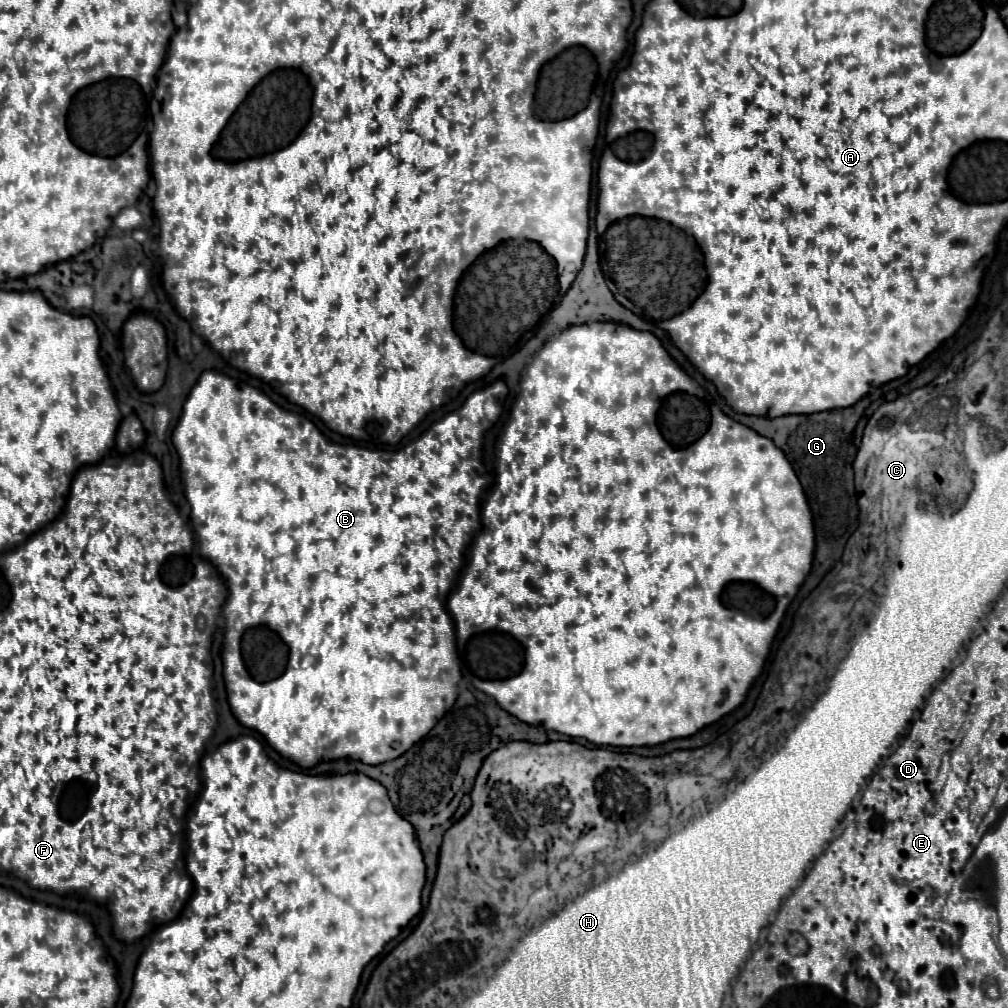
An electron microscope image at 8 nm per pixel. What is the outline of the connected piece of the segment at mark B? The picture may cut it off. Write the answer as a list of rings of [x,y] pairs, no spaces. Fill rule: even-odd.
[[[205,371],[191,389],[183,405],[183,415],[173,429],[173,445],[179,453],[185,497],[191,505],[189,527],[195,535],[199,555],[217,567],[229,591],[229,601],[223,607],[225,641],[221,649],[227,701],[239,723],[261,733],[265,741],[285,759],[303,769],[335,759],[363,761],[367,765],[387,763],[423,739],[455,703],[461,669],[455,649],[455,625],[447,613],[447,597],[453,581],[459,577],[463,549],[475,531],[479,531],[479,497],[485,485],[485,479],[477,473],[477,467],[481,467],[481,439],[487,425],[497,421],[507,393],[507,385],[499,379],[489,387],[471,393],[465,405],[435,423],[423,437],[407,447],[397,451],[371,451],[363,447],[333,447],[307,417],[277,407],[267,395],[259,393],[251,385],[239,383],[221,373]]]

